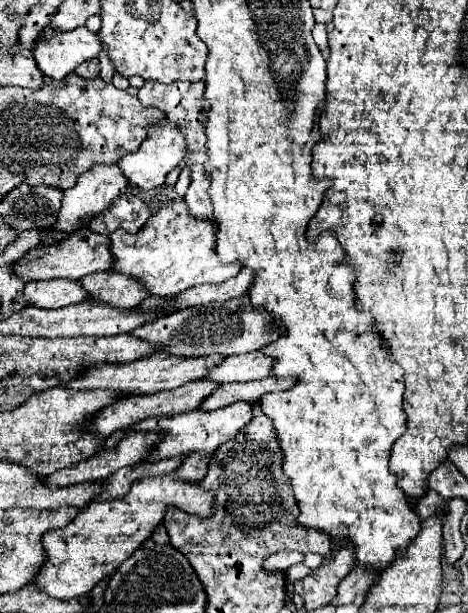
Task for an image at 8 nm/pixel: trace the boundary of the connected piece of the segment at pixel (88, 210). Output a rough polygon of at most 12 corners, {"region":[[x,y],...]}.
{"region":[[116,164],[92,166],[64,190],[52,230],[72,232],[126,194]]}

